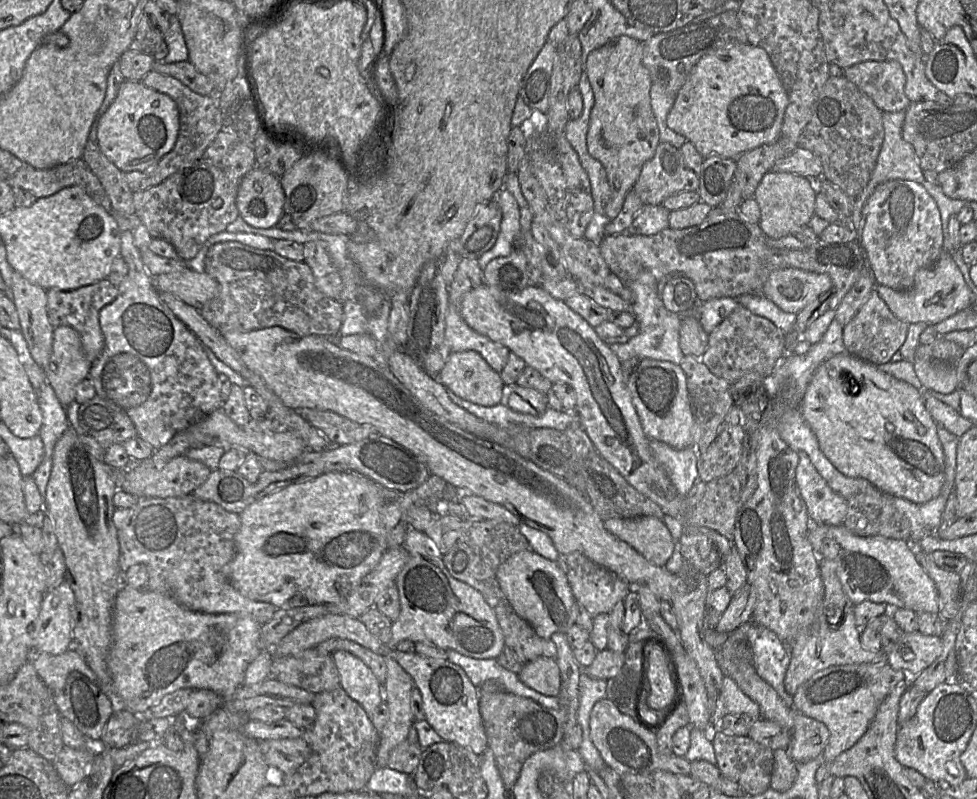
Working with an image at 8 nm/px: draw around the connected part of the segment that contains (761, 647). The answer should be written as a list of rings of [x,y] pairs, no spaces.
[[[753,619],[742,625],[747,626],[746,638],[753,649],[752,666],[756,673],[776,691],[788,708],[793,708],[793,696],[785,689],[790,648],[774,632],[757,625]]]

